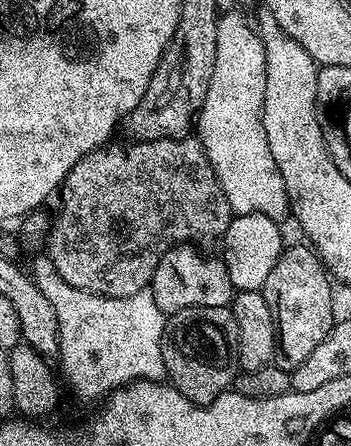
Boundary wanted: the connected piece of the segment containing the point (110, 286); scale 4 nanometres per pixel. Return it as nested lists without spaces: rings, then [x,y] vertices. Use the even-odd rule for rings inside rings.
[[[195,135],[176,136],[173,140],[162,138],[161,140],[128,142],[125,148],[116,143],[112,142],[103,148],[94,149],[90,154],[86,154],[81,158],[70,170],[70,174],[66,177],[58,192],[58,197],[60,196],[60,213],[57,214],[56,220],[54,216],[54,227],[47,237],[49,240],[46,255],[49,262],[56,267],[56,271],[64,279],[71,282],[74,287],[81,288],[87,292],[101,292],[103,296],[126,298],[130,294],[145,291],[151,285],[152,275],[158,266],[158,262],[176,245],[205,246],[204,244],[212,244],[215,240],[217,243],[226,234],[226,226],[230,226],[234,213],[230,202],[226,202],[226,194],[222,194],[222,186],[206,158],[206,150],[201,146],[199,139]]]

